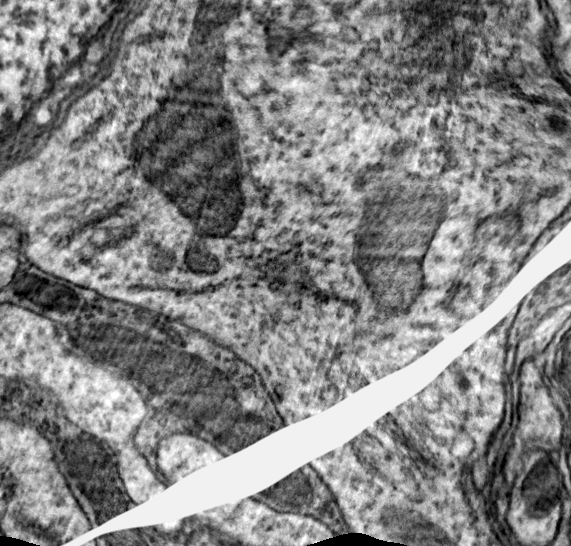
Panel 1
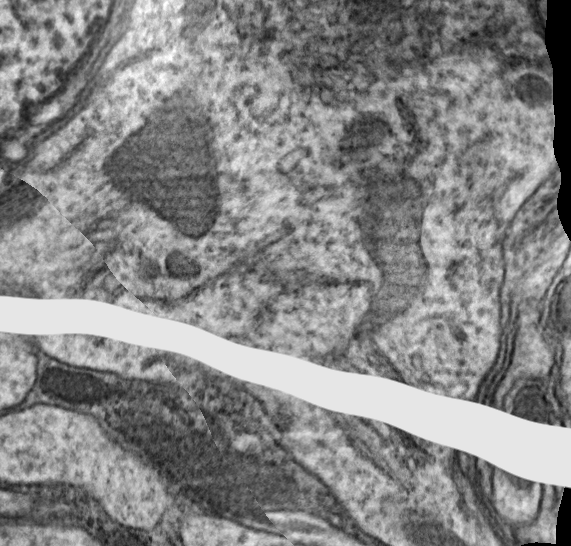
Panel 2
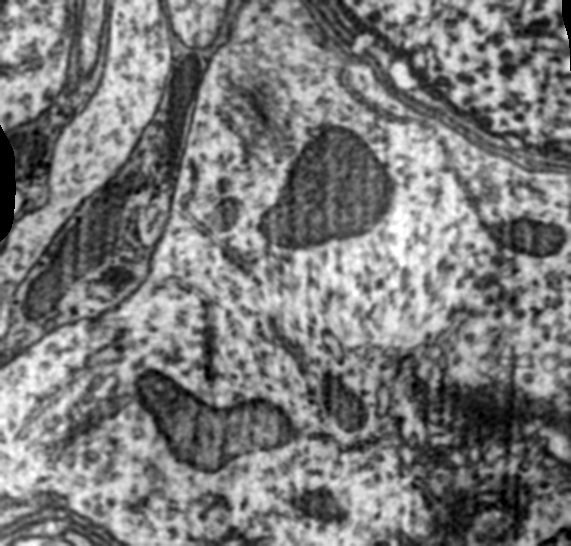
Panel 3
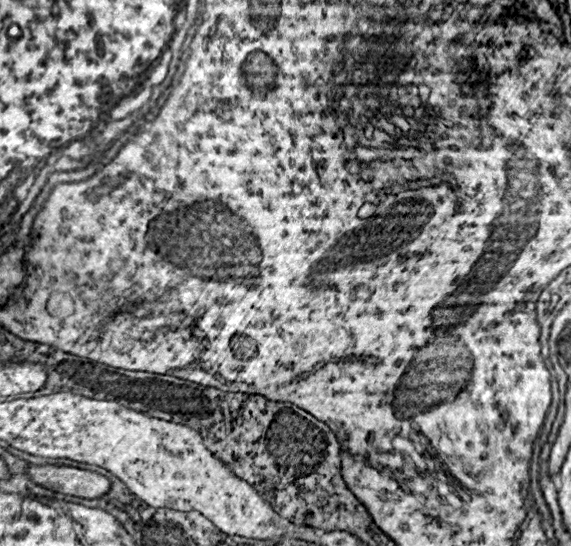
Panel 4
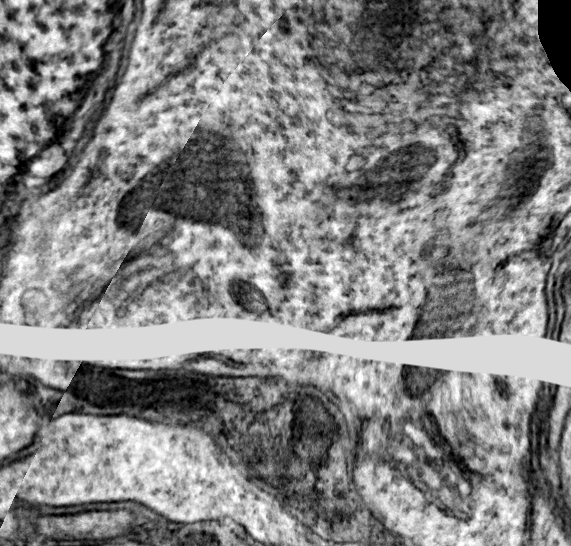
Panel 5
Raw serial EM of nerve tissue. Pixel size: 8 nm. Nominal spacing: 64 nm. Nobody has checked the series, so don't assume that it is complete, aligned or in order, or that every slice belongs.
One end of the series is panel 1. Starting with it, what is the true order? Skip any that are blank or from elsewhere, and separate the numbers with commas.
1, 2, 3, 5, 4

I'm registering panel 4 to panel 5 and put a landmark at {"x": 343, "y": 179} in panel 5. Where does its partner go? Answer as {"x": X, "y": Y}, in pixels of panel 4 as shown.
{"x": 355, "y": 227}

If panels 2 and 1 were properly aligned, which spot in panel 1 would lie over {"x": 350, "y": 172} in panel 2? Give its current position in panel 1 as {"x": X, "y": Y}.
{"x": 369, "y": 189}

